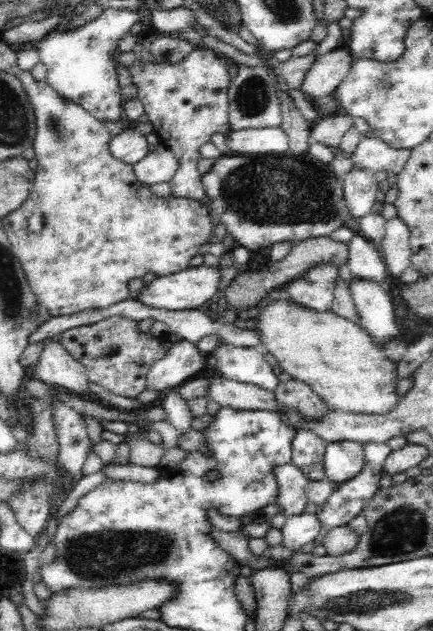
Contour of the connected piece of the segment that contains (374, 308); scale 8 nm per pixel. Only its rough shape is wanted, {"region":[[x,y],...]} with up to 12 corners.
{"region":[[354,276],[358,325],[381,347],[398,335],[392,297]]}

